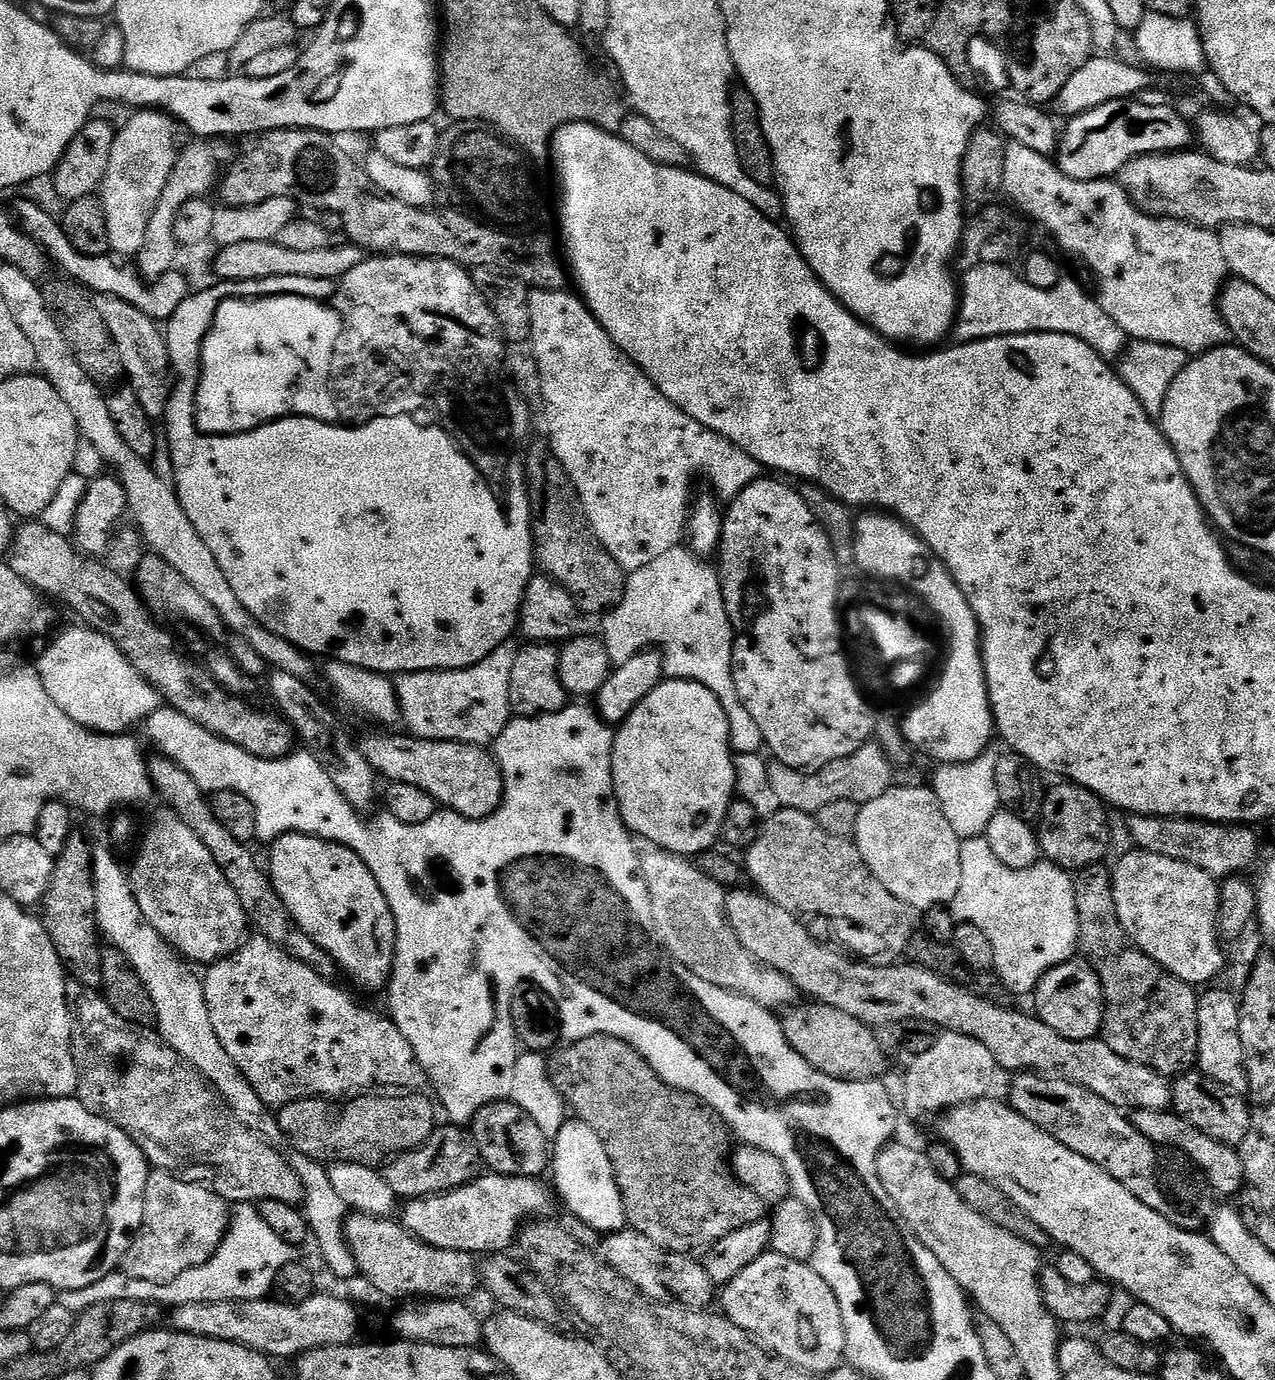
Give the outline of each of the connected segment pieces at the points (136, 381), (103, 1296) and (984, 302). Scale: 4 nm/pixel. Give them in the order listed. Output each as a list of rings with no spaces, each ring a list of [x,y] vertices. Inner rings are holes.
[[[97,295],[95,301],[98,314],[102,314],[118,346],[127,387],[138,394],[138,402],[142,402],[142,407],[152,421],[163,421],[168,415],[168,398],[174,383],[174,373],[168,357],[168,341],[161,325],[116,296]]]
[[[245,1202],[235,1205],[228,1221],[228,1233],[222,1238],[216,1253],[202,1262],[202,1266],[194,1266],[165,1284],[132,1280],[124,1271],[117,1270],[94,1282],[94,1286],[86,1286],[86,1290],[59,1293],[58,1302],[66,1306],[66,1310],[79,1314],[98,1302],[111,1300],[150,1302],[169,1309],[190,1302],[262,1300],[273,1291],[276,1275],[280,1273],[282,1266],[293,1263],[292,1252],[293,1245],[278,1238],[278,1234],[274,1234],[274,1230],[266,1226],[266,1218],[262,1218],[259,1207],[255,1203]]]
[[[1007,263],[1002,264],[979,264],[974,266],[968,272],[963,273],[962,287],[958,292],[958,311],[956,313],[956,322],[954,325],[954,336],[961,344],[968,344],[971,340],[985,340],[986,338],[994,338],[995,336],[1017,336],[1018,334],[1030,334],[1031,332],[1049,332],[1050,334],[1070,334],[1074,338],[1078,338],[1082,342],[1086,342],[1086,346],[1090,346],[1090,350],[1098,353],[1103,360],[1116,362],[1124,355],[1124,349],[1130,343],[1130,337],[1122,330],[1122,326],[1118,326],[1118,322],[1114,322],[1114,318],[1110,318],[1110,314],[1106,314],[1106,310],[1102,310],[1099,299],[1095,295],[1092,296],[1086,292],[1076,281],[1061,278],[1058,286],[1054,286],[1050,290],[1038,290],[1038,286],[1030,286],[1030,282],[1024,280],[1023,275],[1019,271],[1011,272]]]

